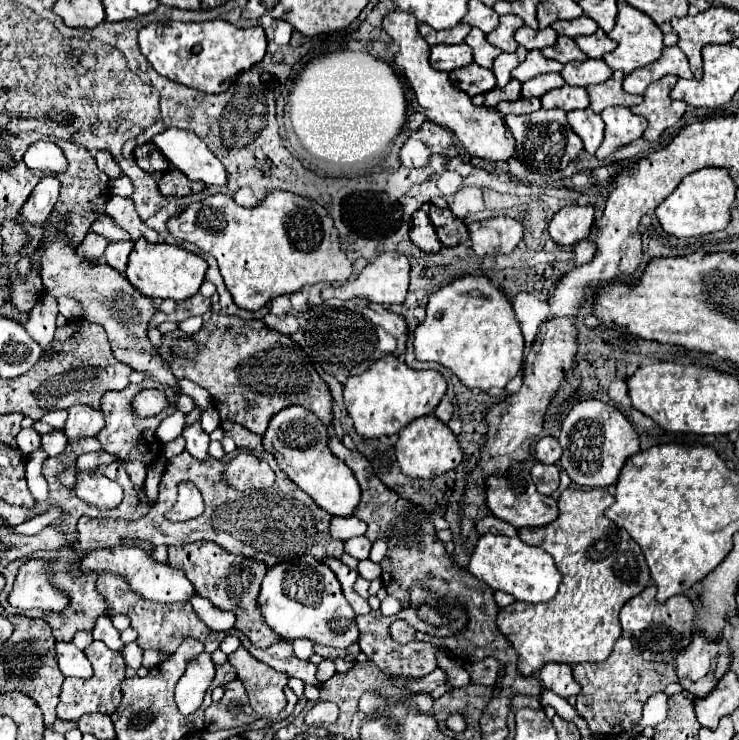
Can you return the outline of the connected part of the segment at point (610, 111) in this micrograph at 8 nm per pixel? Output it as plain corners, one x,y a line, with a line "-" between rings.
623,106
605,108
601,112
601,118
605,122
605,140
595,154
597,158
607,158
617,148
641,138
643,130
647,128
647,120
643,116
637,116

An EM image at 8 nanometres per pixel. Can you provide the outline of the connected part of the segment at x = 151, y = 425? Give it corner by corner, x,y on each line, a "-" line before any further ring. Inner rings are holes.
145,380
143,384
129,384
125,390
121,392
109,392
101,398
101,412
105,416
105,426
101,428
101,432
97,434
97,440
101,442
101,448
113,456
117,456
123,462
131,462
131,460
143,460
143,464
153,464
153,460
159,456
161,452
161,442
155,438
155,430
159,426
159,418
151,418
151,420
135,420
133,412
131,412
131,400
135,396
135,392
141,392
143,388
167,388
161,386
155,380

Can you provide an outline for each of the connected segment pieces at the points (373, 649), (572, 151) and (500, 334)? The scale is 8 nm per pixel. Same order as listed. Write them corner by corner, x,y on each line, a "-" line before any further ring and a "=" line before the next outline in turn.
371,610
365,616
357,616
357,626
359,626
359,646
361,652
367,654
367,658
371,662
377,664
377,668
381,668
381,672
389,674
389,676
413,676
413,678
423,678
429,672
433,672
437,668
437,646
429,644
429,642
415,642
415,644
399,644
391,638
389,634
389,626
393,624
393,620
402,619
401,612
396,615
383,616
379,610
=
541,108
537,112
523,114
523,116
509,114
509,116
505,116
505,122
511,128
513,138
517,142
517,146
515,146
517,160
529,172
549,174
549,172
563,170
583,150
581,138
571,130
571,126
567,124
567,118
565,118
565,110
561,110
561,108
557,108
557,110
543,110
=
463,276
429,296
427,316
415,328
415,358
439,362
441,366
453,370
467,388
479,388
479,390
505,388
505,384
519,372
523,360
525,340
519,322
515,318
509,298
497,284
493,284
487,276
483,276
483,294
481,294
479,290
475,290
475,284
467,282
467,278
469,276

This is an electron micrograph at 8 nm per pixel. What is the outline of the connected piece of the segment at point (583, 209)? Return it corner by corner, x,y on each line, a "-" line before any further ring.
579,204
565,206
553,216
549,224
549,234
557,244
573,246
579,240
585,240
589,236
593,218
595,218
595,210
589,204
587,206
579,206

